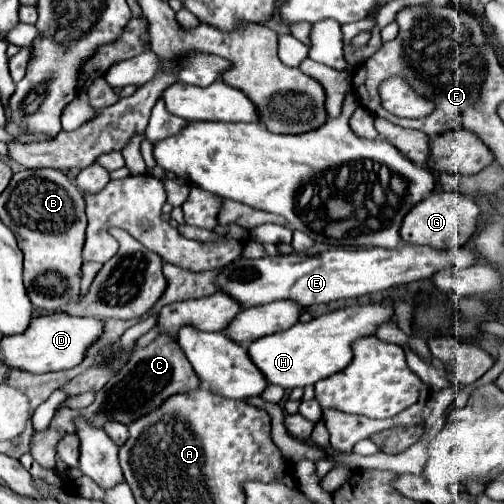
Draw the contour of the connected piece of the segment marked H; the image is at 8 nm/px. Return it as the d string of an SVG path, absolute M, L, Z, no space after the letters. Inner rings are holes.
M352 304L342 310L326 312L310 322L298 322L288 330L262 336L248 346L248 356L252 356L252 362L264 374L268 384L282 388L304 388L346 368L352 360L352 342L360 336L376 332L376 326L382 324L378 318L386 316L384 310L374 310L374 304Z

